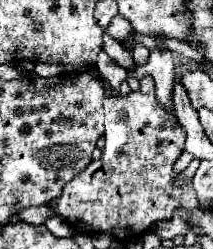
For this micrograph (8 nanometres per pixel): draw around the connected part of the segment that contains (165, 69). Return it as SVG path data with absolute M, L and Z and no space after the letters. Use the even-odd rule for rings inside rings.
M157 48L151 52L147 64L143 66L135 66L133 72L129 72L133 78L141 80L145 74L151 74L155 80L155 92L159 98L159 104L163 108L169 108L169 112L173 114L173 104L171 104L171 90L175 88L177 82L177 74L175 74L175 66L173 66L173 56L169 50L165 48Z

